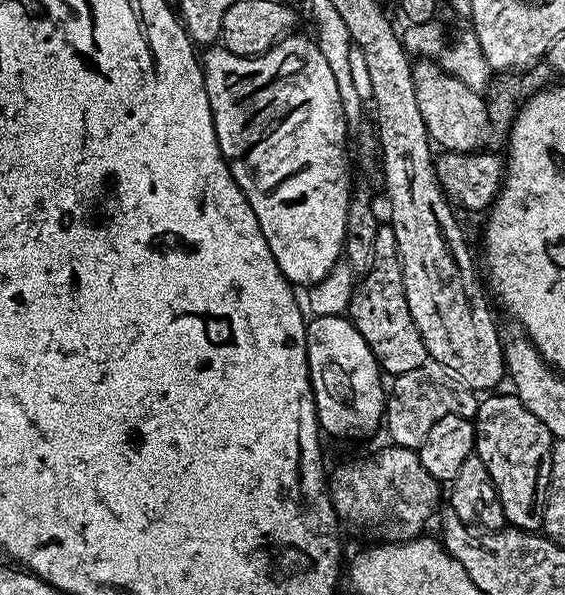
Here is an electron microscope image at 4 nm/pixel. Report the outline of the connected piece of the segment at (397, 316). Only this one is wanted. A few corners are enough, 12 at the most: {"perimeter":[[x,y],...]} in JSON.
{"perimeter":[[393,227],[347,311],[389,376],[430,361],[407,308]]}

